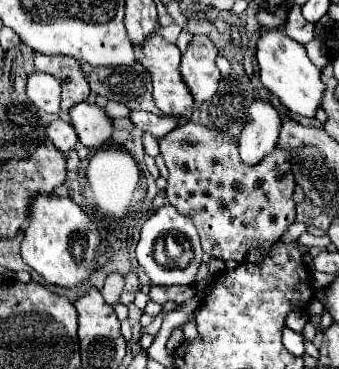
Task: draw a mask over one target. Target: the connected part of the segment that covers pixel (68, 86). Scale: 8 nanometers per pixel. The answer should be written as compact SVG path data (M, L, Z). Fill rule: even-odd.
M37 53L35 55L35 69L53 75L61 87L63 87L63 101L61 101L61 111L67 113L73 105L77 105L79 101L87 101L89 99L89 83L81 71L79 61L75 61L73 57L65 57L65 55L43 55Z

